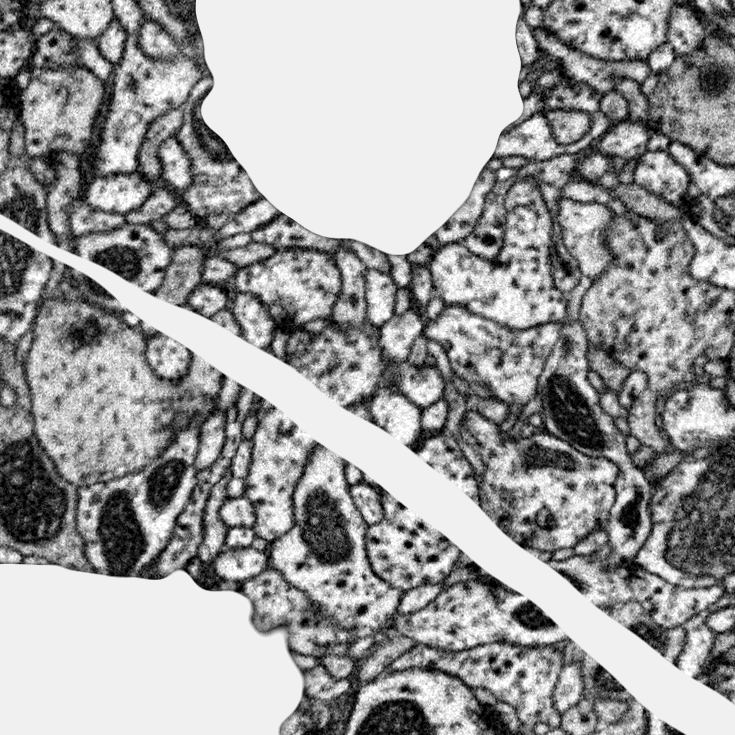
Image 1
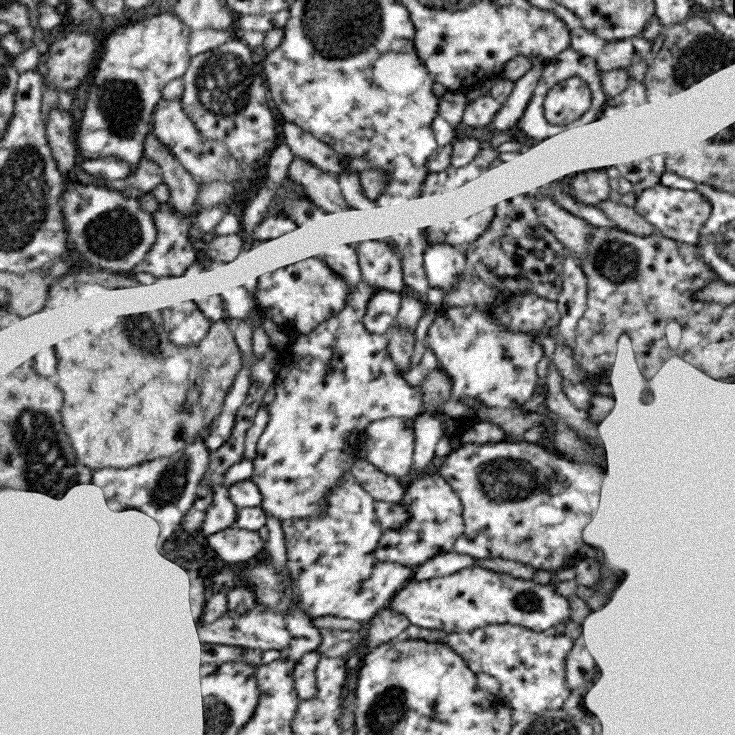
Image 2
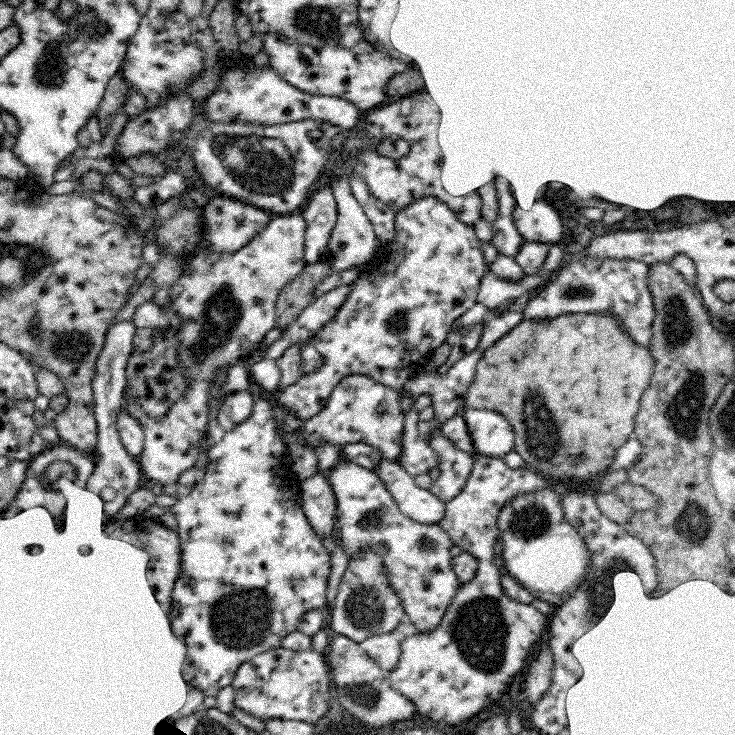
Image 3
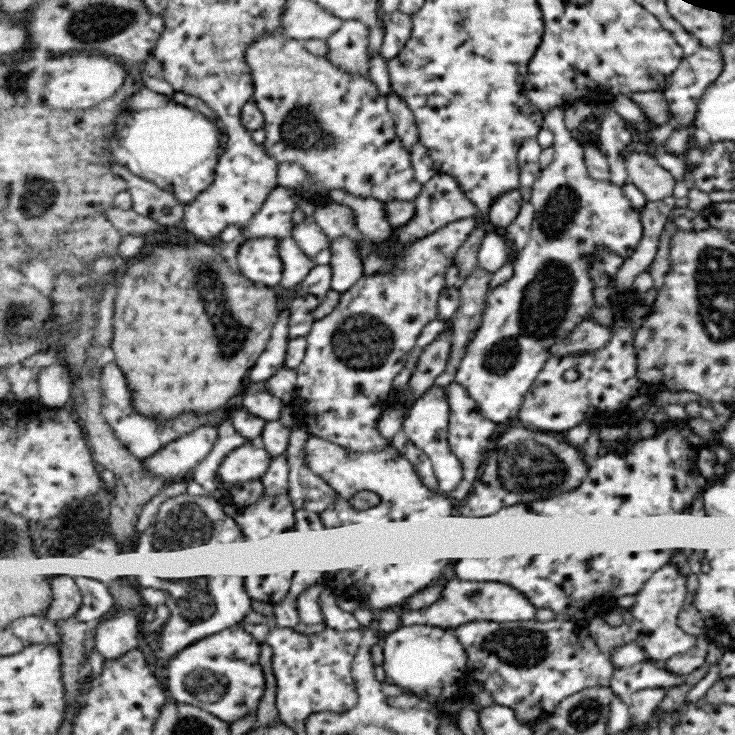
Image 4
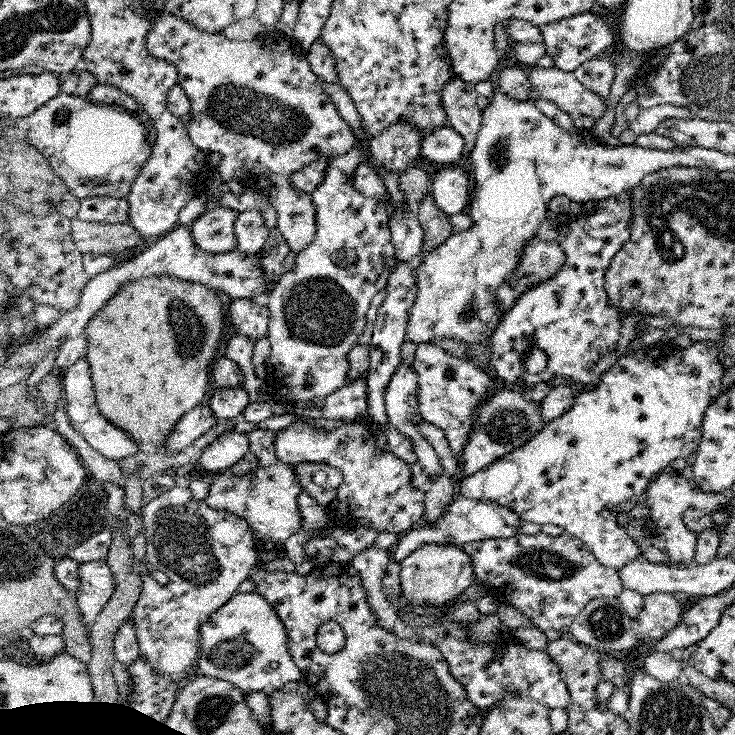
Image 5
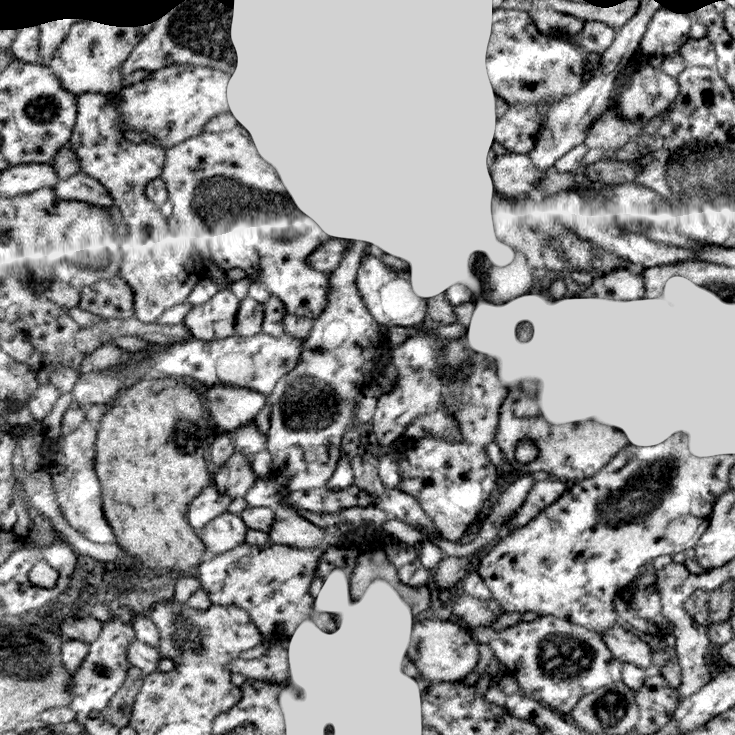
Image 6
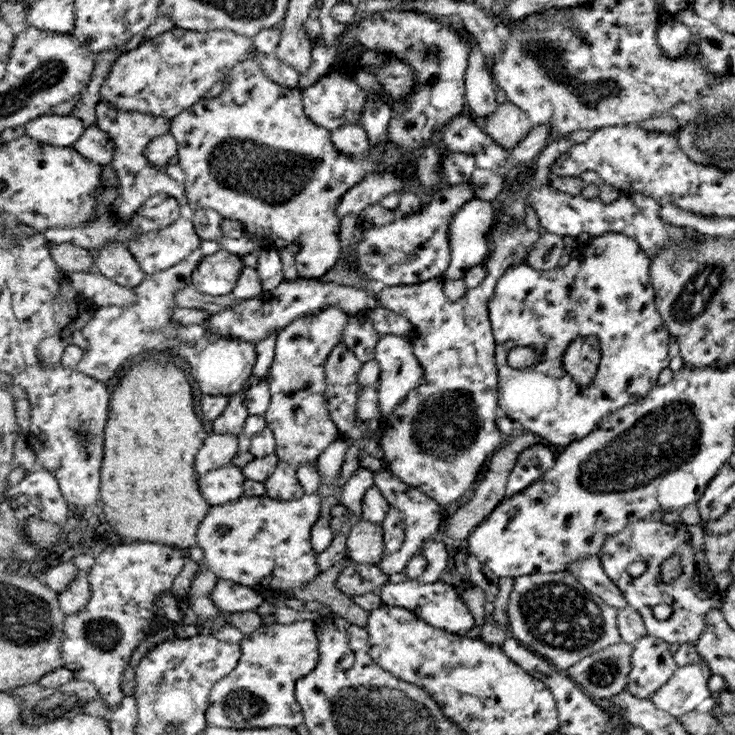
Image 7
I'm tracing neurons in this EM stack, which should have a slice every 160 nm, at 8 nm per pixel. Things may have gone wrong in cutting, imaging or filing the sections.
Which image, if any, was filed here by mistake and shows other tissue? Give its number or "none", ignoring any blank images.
none

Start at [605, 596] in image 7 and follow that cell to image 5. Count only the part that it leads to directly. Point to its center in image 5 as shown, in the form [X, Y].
[645, 578]

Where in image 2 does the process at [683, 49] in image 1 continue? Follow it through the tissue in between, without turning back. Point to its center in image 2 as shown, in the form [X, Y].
[673, 6]

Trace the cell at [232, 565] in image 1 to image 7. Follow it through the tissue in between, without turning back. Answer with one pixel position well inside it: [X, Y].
[226, 484]

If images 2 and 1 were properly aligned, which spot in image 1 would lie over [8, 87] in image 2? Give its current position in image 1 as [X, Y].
[2, 116]

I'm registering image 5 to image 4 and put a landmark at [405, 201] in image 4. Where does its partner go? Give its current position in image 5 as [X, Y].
[350, 167]

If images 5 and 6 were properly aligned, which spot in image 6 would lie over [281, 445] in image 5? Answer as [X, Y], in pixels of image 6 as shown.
[284, 535]

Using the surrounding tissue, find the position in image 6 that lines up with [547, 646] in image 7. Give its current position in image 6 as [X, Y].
[548, 685]

